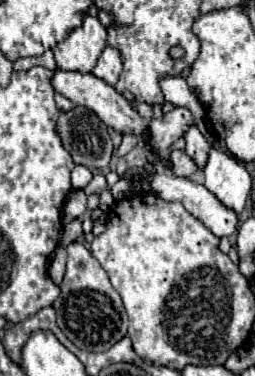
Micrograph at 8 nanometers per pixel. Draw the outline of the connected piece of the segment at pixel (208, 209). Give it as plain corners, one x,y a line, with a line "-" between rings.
142,171
142,177
150,179
152,189
158,197
166,201
180,201
186,211
198,217
216,237
230,237
238,229
238,215
222,205
204,185
198,185
184,177
174,177
168,171
156,175

